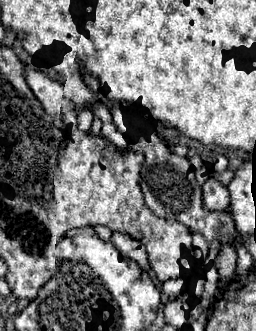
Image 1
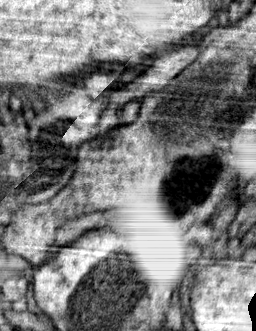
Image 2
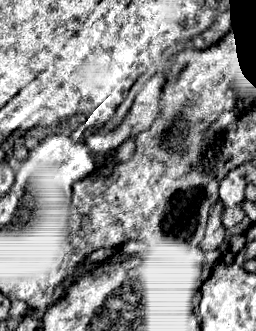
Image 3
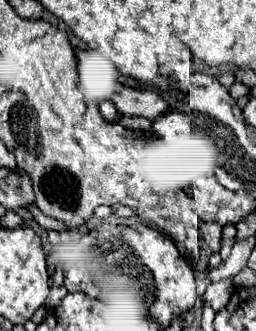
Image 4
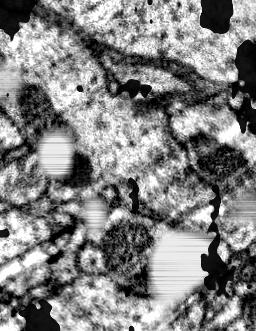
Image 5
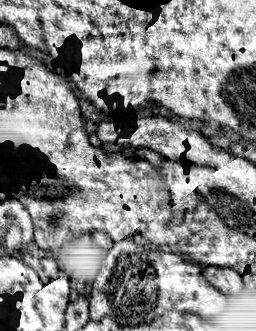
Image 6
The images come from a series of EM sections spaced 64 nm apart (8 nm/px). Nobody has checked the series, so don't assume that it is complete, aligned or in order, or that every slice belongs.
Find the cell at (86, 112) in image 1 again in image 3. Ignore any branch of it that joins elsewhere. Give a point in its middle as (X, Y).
(125, 149)

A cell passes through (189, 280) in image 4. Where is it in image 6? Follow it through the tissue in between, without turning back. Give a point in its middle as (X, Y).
(137, 287)

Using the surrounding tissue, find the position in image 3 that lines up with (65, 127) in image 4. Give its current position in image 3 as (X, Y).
(169, 159)

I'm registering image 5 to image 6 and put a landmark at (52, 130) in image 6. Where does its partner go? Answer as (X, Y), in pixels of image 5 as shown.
(72, 80)

